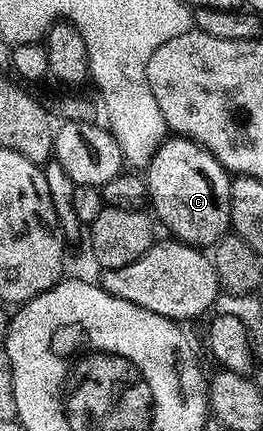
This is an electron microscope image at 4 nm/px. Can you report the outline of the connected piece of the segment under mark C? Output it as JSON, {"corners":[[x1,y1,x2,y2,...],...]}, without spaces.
{"corners":[[166,137,149,161,147,185,148,201,151,210,153,206,156,221,160,225,162,222,176,241,198,248,212,248,230,229,231,175,197,142,189,138]]}

